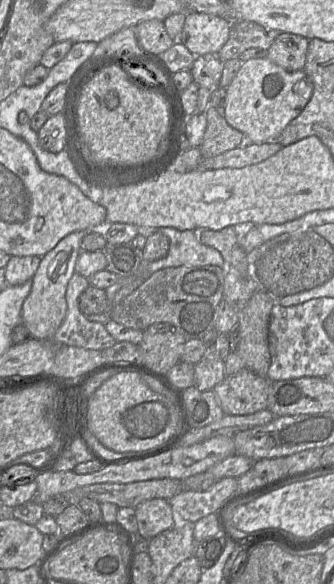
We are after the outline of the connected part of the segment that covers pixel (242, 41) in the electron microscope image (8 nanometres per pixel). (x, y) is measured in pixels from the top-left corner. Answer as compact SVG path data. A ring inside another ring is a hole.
M236 20L232 22L229 37L216 56L224 62L238 58L242 52L250 48L267 50L279 33L281 32L254 22Z

